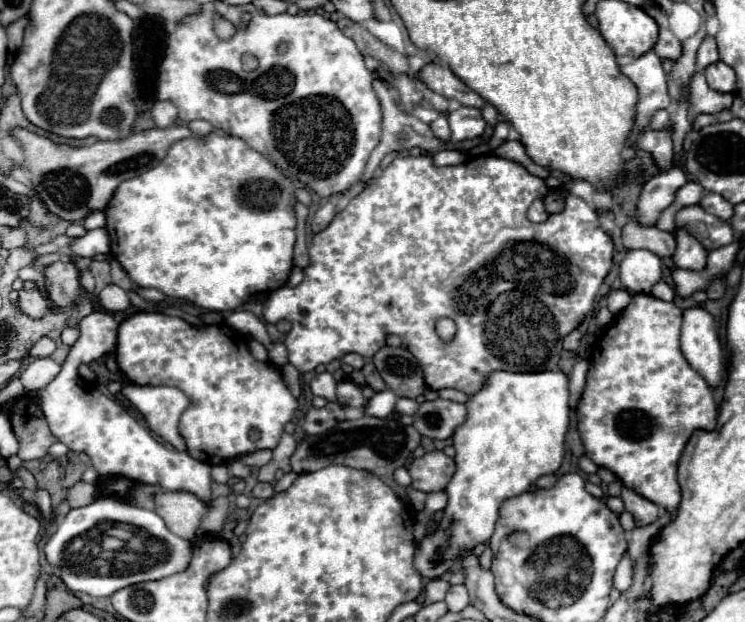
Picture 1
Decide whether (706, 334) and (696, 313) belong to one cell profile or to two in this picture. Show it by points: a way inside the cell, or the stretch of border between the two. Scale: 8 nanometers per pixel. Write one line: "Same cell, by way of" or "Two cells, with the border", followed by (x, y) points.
Same cell, by way of (703, 327)

